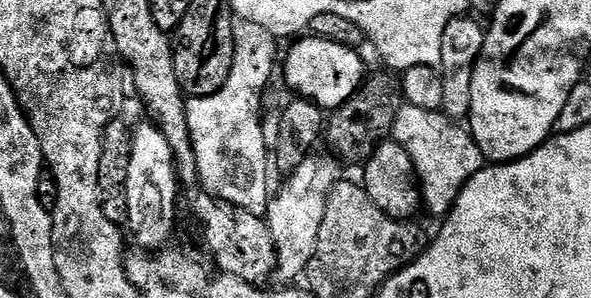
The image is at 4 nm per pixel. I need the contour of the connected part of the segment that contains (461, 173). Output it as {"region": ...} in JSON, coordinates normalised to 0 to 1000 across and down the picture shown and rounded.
{"region":[[[685,349],[672,376],[665,440],[667,473],[689,477],[685,510],[697,530],[702,581],[714,634],[714,688],[733,728],[748,735],[761,718],[783,624],[802,584],[819,567],[821,534],[814,497],[775,406],[765,406],[750,376],[721,369]]]}

